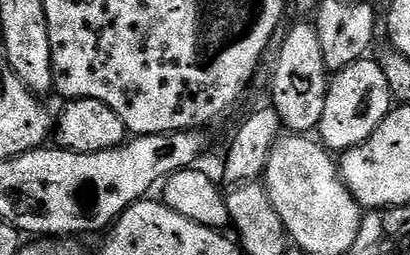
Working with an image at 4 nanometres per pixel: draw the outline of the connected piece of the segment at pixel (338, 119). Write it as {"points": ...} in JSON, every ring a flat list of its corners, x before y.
{"points":[[364,58,353,62,330,77,325,110,317,129,318,139,332,153,347,152,369,139,373,130,377,130,377,126,381,126,383,119,390,114,392,107,389,82,385,82,385,70,381,70,378,59]]}

